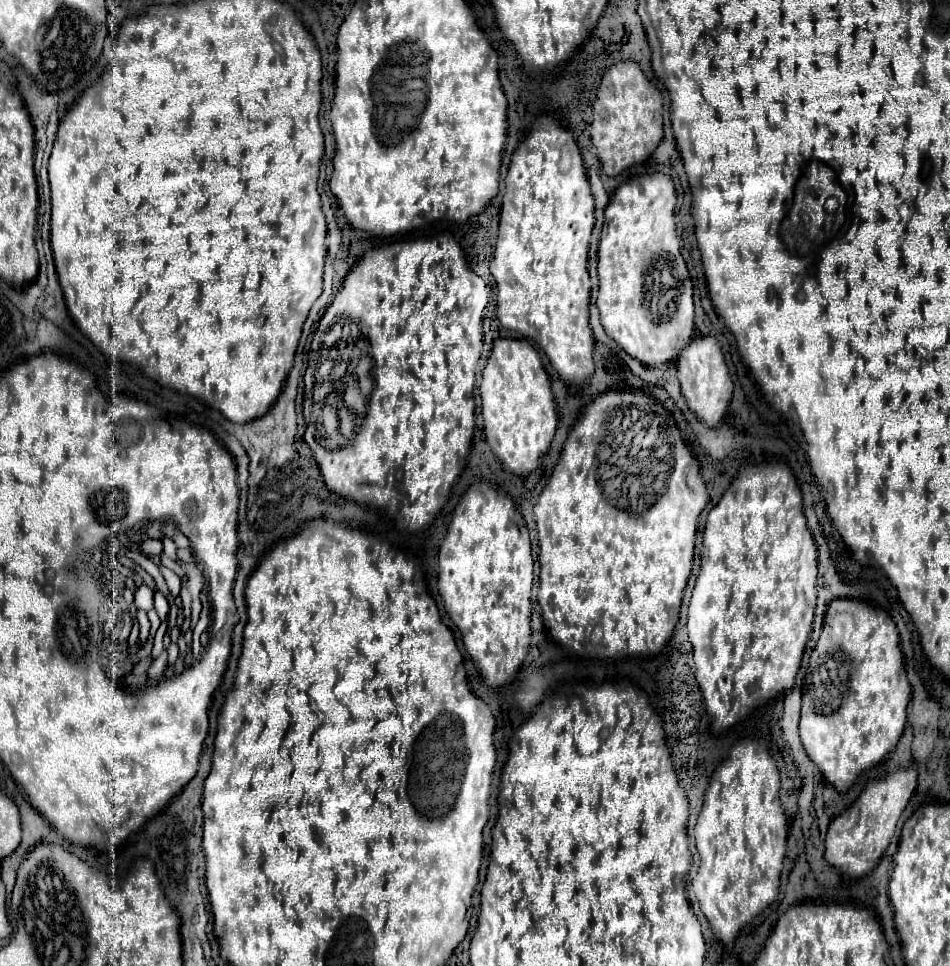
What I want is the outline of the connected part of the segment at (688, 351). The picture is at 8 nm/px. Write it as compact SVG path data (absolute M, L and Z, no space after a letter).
M713 336L693 338L689 342L689 346L683 348L683 352L679 354L677 368L679 368L681 394L687 402L687 408L705 426L715 428L725 418L731 396L733 396L733 382L729 378L729 370L727 370L727 364L723 360L723 352L721 352L717 340Z

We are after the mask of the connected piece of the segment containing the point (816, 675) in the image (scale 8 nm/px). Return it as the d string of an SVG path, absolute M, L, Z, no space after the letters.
M831 602L825 614L821 638L811 654L811 662L807 668L799 730L807 756L837 792L845 794L847 790L851 790L863 770L877 766L889 752L895 750L907 724L909 700L911 684L907 680L903 652L899 648L897 626L891 616L883 610L873 610L873 606L869 606L867 602Z

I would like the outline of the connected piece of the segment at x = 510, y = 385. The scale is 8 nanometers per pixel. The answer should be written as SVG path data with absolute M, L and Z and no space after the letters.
M495 340L483 370L479 392L483 400L485 440L501 462L503 470L517 476L535 472L541 464L541 458L549 450L557 428L551 382L541 364L539 352L527 340Z

